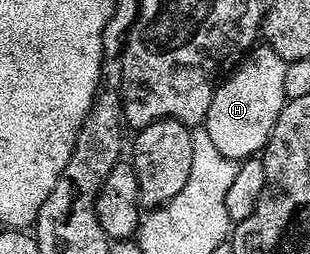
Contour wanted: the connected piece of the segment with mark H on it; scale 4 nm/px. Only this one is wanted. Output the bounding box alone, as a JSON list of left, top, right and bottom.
[205,44,289,160]

